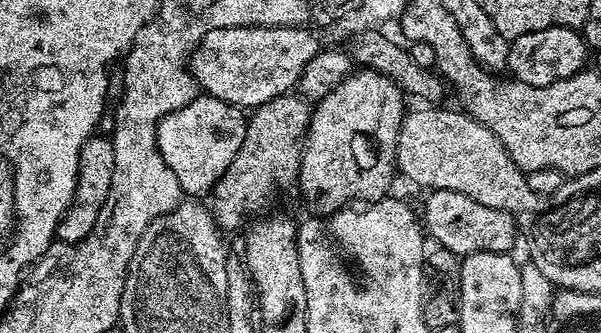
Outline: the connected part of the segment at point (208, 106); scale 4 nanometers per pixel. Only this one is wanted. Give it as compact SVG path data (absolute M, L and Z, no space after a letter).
M205 93L197 94L182 109L162 117L156 130L156 144L166 165L178 177L185 196L207 196L226 169L230 169L230 161L242 149L245 122L246 115L240 107Z

